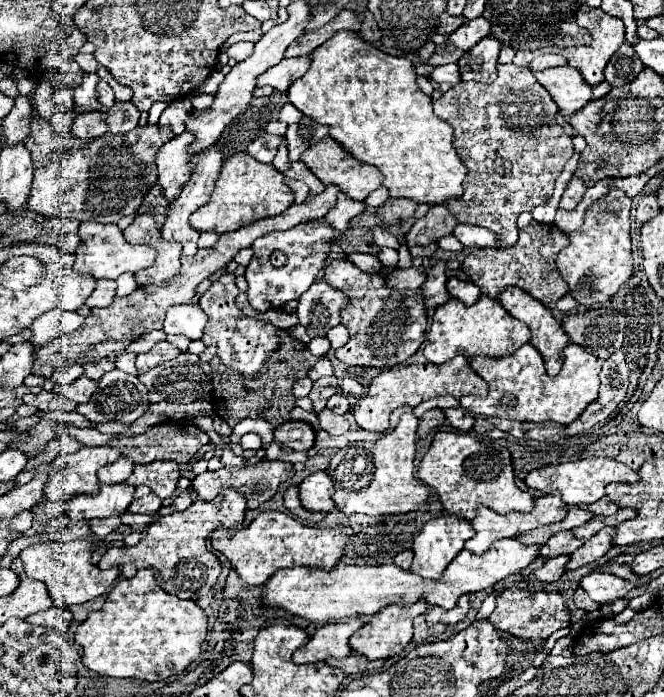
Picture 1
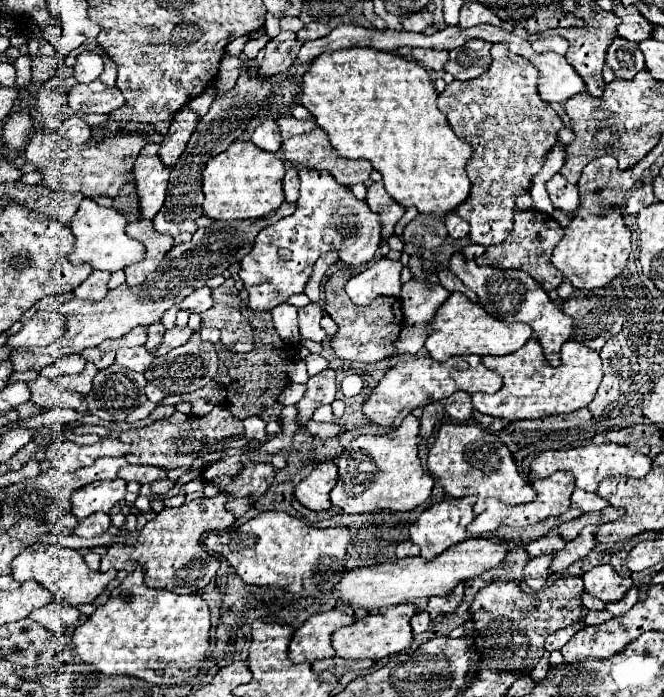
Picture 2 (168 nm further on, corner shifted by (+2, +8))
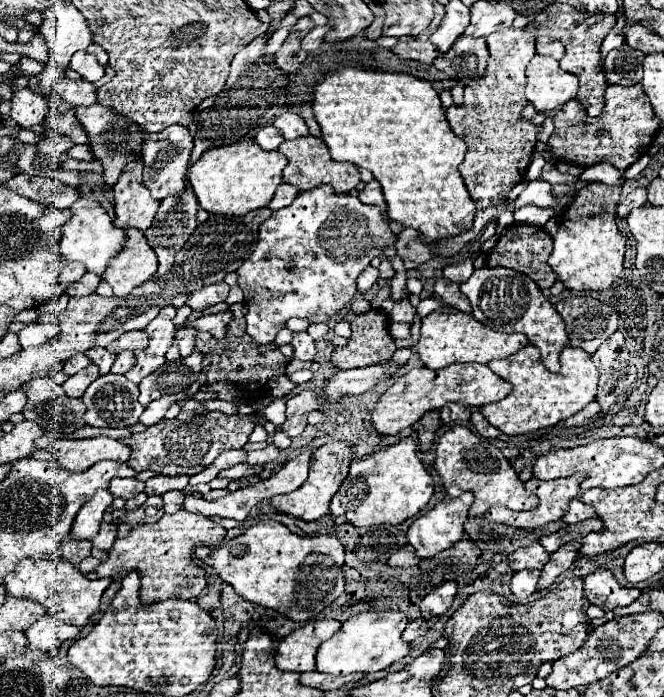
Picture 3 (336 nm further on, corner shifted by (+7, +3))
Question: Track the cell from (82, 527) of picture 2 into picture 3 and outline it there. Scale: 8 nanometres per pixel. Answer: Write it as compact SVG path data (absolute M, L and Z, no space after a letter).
M103 521L101 527L99 527L99 533L91 539L93 547L103 549L103 551L109 551L111 545L113 545L113 541L115 541L115 531L117 531L117 525L115 523L105 523Z

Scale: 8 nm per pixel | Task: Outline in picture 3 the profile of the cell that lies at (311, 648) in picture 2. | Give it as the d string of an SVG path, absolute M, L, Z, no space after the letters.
M335 619L311 621L295 629L285 639L281 639L275 653L275 665L283 671L297 671L297 673L313 671L319 645L331 639L339 629L341 623Z

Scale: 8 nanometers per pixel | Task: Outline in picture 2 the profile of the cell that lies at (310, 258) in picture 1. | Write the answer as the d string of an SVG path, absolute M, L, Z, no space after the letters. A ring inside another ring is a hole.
M300 170L300 182L302 182L302 186L300 186L300 198L296 202L294 214L278 220L272 226L266 226L256 236L252 252L248 256L244 256L242 262L240 262L240 280L244 282L244 288L248 292L248 300L250 300L248 306L252 310L270 312L278 304L286 302L290 296L302 294L306 282L312 276L314 262L320 258L322 252L336 250L342 264L346 264L348 268L360 268L364 264L368 264L376 256L376 250L380 246L380 238L382 238L380 216L376 212L372 212L364 200L354 198L354 194L352 194L350 188L338 184L332 178L332 174L328 174L328 172L316 172L316 170ZM280 248L288 248L292 252L292 258L290 260L282 260L276 254Z

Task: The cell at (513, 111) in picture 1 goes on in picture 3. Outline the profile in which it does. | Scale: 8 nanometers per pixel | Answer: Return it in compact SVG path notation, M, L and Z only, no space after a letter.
M503 29L487 37L489 63L479 81L465 87L463 105L451 105L445 109L447 121L453 133L467 143L467 153L459 165L459 173L469 189L477 209L503 205L509 201L509 193L517 183L525 179L525 171L531 163L537 135L543 125L523 119L525 99L525 69L535 55L535 37L523 35L521 29Z

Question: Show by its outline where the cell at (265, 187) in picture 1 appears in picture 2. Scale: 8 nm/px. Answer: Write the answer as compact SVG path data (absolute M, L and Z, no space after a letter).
M232 142L230 148L214 156L202 172L204 204L202 210L212 220L238 220L238 218L262 218L272 214L282 202L282 178L286 164L278 154L260 150L254 142Z

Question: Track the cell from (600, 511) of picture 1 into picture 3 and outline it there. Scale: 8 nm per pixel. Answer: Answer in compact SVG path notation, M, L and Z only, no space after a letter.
M575 497L575 499L569 503L569 511L567 511L567 515L563 517L563 521L565 521L565 523L579 523L579 521L585 521L585 519L589 519L589 517L595 517L595 509Z

